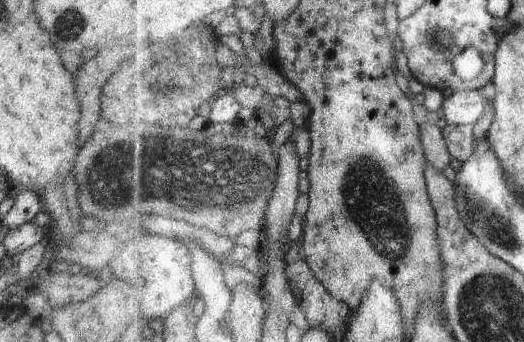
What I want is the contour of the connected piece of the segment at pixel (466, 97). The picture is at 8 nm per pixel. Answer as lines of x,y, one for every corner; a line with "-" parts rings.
456,91
442,104
445,120
450,125
475,125
485,115
487,98
482,91

